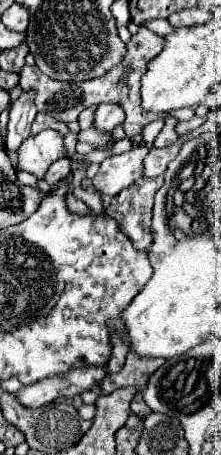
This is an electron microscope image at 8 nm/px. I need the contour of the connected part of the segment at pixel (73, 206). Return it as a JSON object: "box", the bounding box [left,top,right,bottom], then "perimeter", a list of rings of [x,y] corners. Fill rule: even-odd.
{"box":[65,192,93,216],"perimeter":[[[69,192],[65,198],[67,198],[67,206],[69,206],[69,210],[71,210],[73,214],[85,214],[85,216],[93,214],[93,212],[87,208],[87,204],[85,204],[85,202],[81,202],[79,198],[75,198],[71,192]]]}

